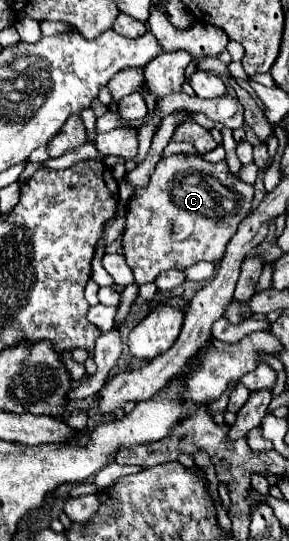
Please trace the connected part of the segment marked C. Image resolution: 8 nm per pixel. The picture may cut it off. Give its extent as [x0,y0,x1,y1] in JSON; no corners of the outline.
[123,154,253,284]

